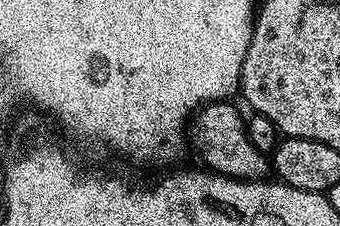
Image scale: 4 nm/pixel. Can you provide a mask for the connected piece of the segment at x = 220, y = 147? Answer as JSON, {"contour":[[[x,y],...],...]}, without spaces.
{"contour":[[[209,102],[203,105],[203,107],[201,107],[199,111],[197,111],[195,115],[191,117],[190,128],[192,124],[192,144],[194,147],[196,147],[197,154],[200,155],[201,158],[204,159],[206,163],[208,163],[205,165],[207,165],[207,167],[211,169],[211,171],[219,172],[221,176],[233,176],[235,177],[236,180],[263,180],[265,179],[265,177],[269,175],[270,172],[269,157],[265,155],[263,151],[260,151],[258,146],[254,145],[254,143],[251,142],[250,138],[248,137],[248,129],[246,127],[245,117],[244,116],[240,117],[239,110],[236,109],[234,105],[228,103],[232,102]]]}

